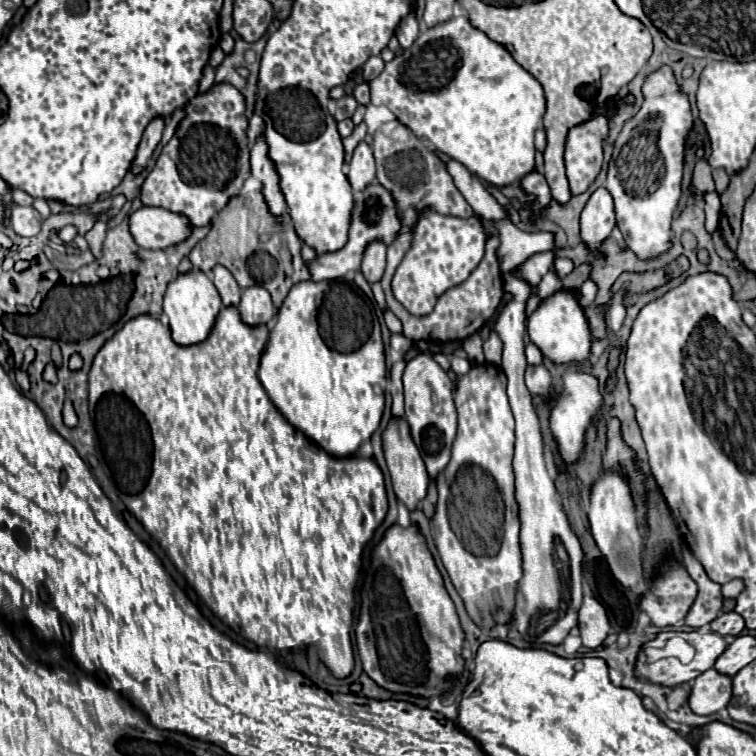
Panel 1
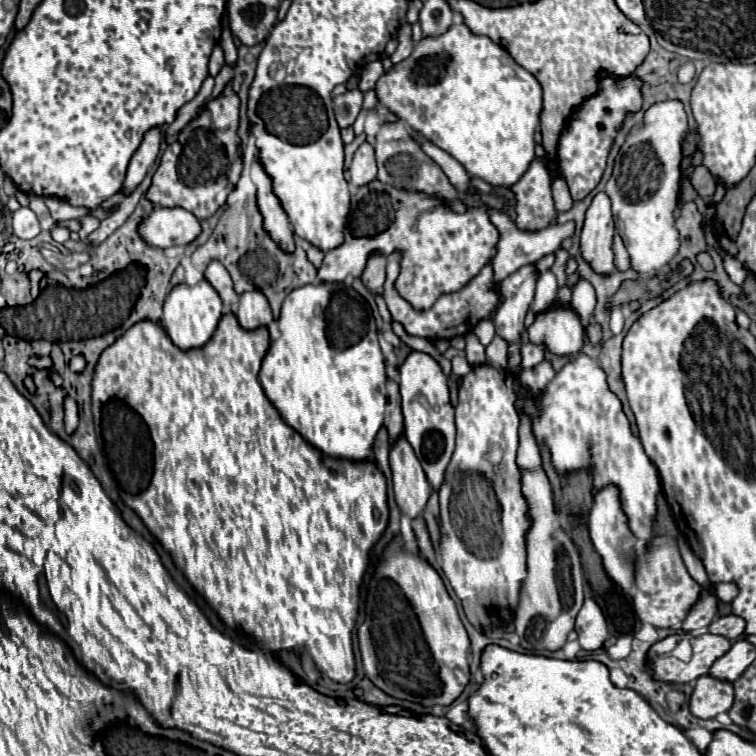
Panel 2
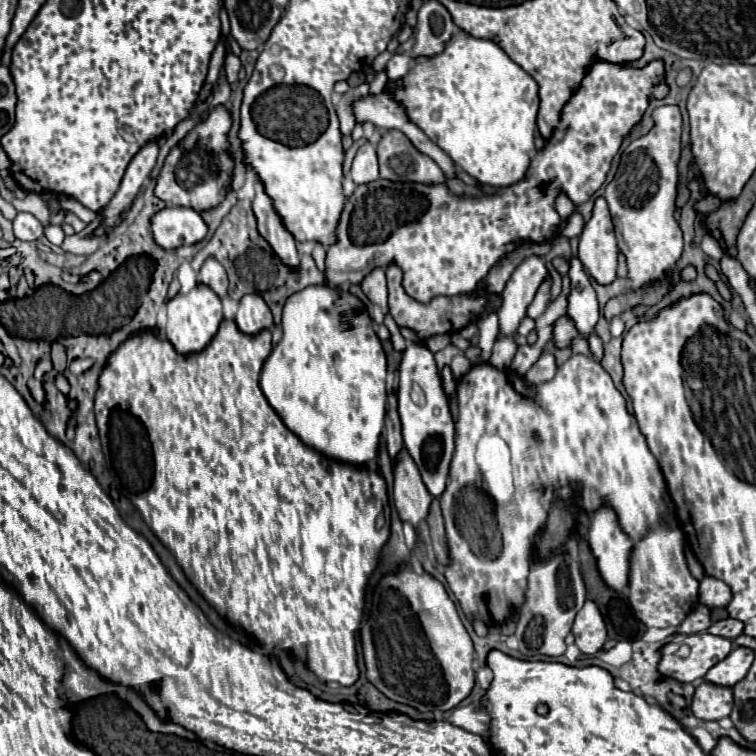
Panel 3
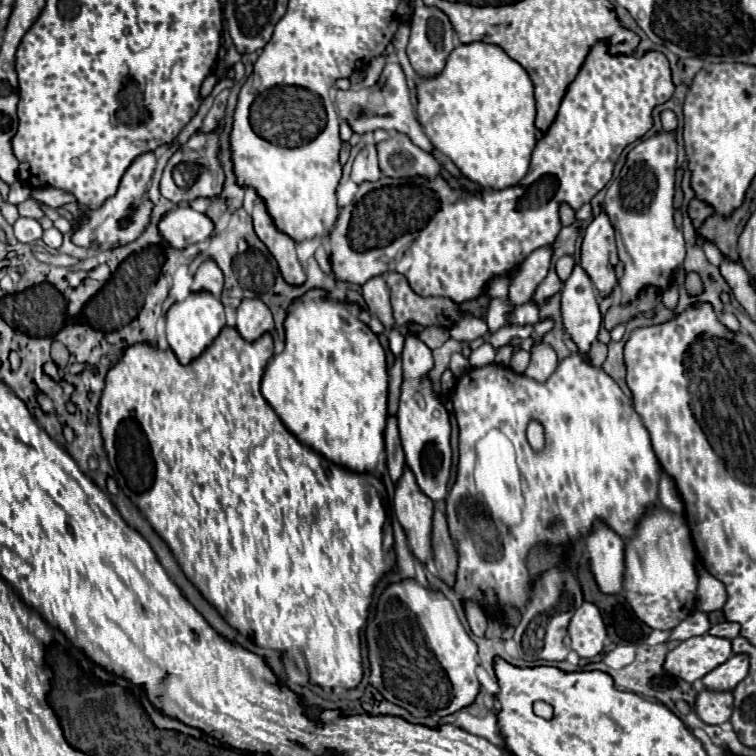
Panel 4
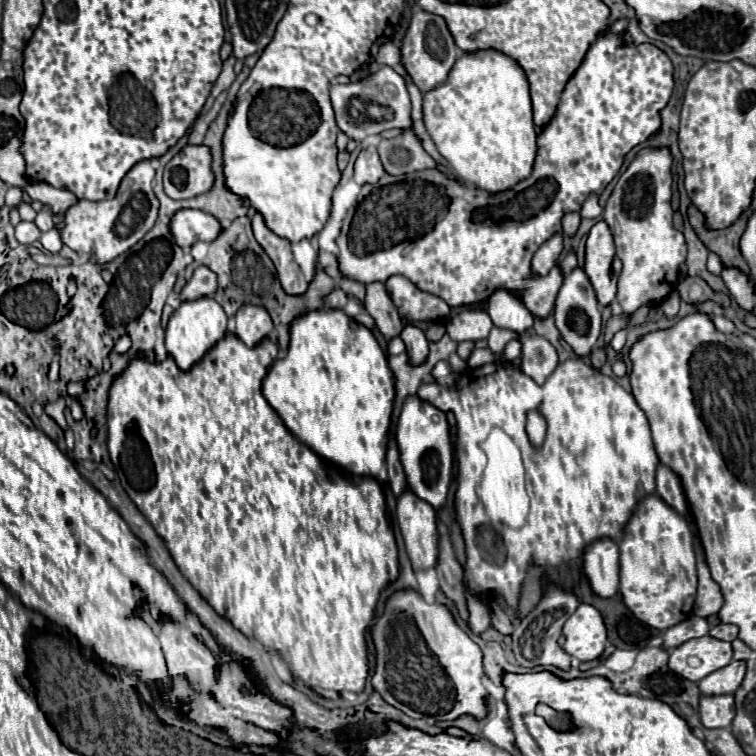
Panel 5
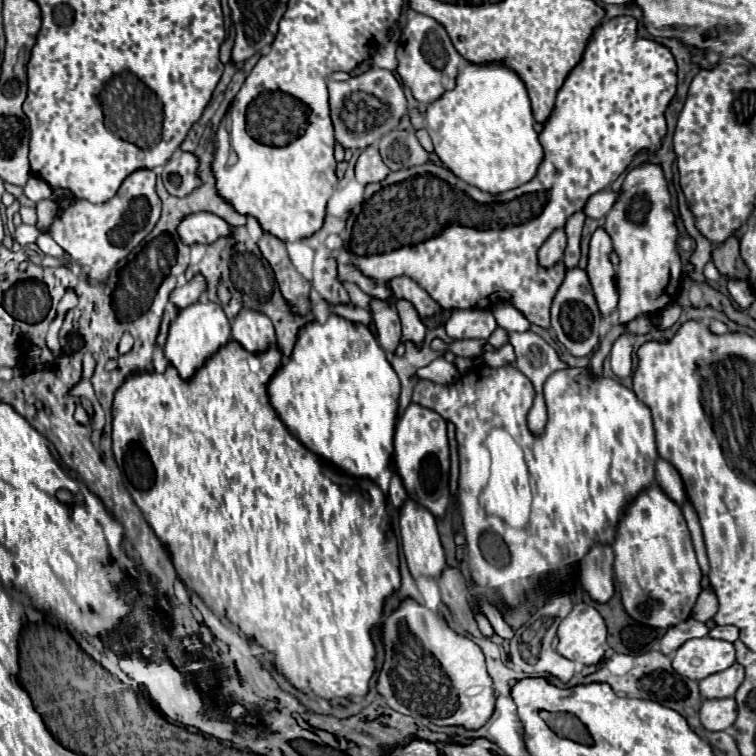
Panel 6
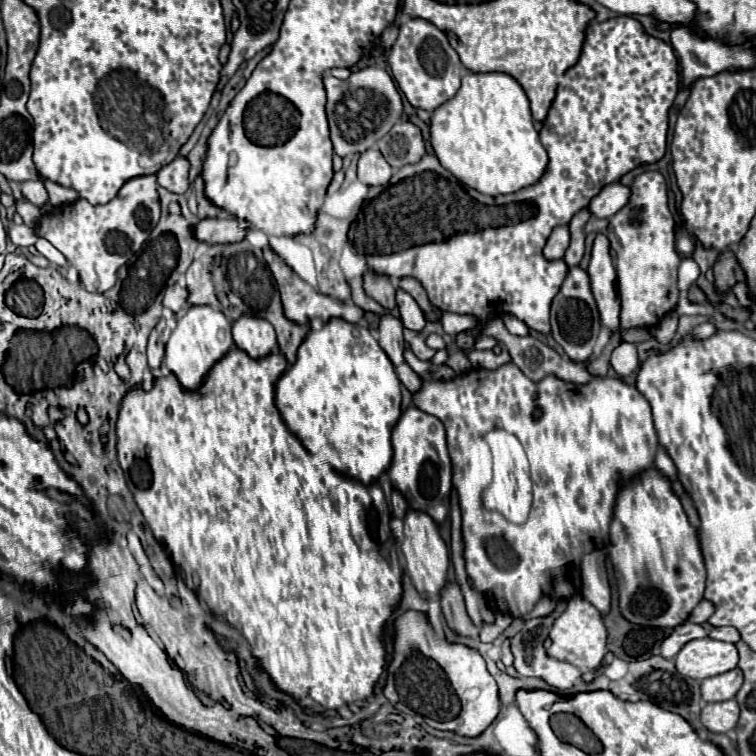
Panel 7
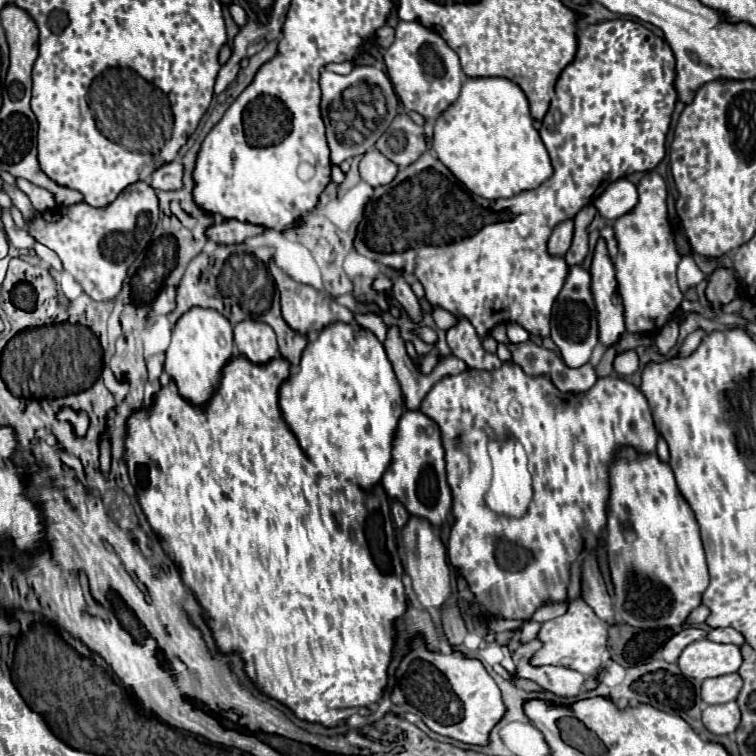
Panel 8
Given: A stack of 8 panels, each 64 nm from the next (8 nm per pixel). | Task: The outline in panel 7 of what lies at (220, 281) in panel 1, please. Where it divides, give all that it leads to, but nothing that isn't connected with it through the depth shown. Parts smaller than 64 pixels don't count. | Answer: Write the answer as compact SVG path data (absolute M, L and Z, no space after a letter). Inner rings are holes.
M174 284L174 286L168 286L164 290L164 298L162 298L162 306L172 310L174 314L180 314L184 310L184 294L188 294L182 286Z

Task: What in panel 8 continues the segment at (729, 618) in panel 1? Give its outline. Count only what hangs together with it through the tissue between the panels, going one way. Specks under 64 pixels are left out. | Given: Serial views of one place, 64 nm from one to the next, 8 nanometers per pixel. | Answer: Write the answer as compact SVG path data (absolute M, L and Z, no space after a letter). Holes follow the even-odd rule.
M714 628L708 632L708 640L712 642L726 642L726 644L736 644L736 646L742 646L746 644L744 636L734 630L734 628Z

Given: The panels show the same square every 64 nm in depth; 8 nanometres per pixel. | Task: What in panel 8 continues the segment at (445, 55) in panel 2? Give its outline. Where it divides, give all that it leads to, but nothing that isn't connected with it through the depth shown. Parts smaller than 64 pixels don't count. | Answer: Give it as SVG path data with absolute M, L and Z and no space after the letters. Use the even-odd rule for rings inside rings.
M468 78L460 98L434 124L434 152L440 162L476 196L486 200L512 198L520 192L534 190L552 176L552 162L538 130L532 124L528 100L518 84L506 78Z

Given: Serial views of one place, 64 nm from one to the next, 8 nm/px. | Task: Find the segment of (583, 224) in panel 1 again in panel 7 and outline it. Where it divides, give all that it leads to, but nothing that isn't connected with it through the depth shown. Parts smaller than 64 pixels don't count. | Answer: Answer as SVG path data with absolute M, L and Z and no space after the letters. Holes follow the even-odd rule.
M598 234L594 240L588 274L602 326L610 332L616 332L620 328L620 298L616 291L616 270L610 258L610 242L604 234Z

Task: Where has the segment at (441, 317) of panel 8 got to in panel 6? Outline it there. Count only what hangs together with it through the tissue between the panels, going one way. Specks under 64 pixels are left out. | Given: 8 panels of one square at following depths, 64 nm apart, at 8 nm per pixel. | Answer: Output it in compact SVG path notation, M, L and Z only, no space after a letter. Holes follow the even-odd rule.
M454 310L444 324L446 334L454 340L464 338L488 338L496 328L496 320L490 310ZM508 332L508 342L514 346L516 354L516 366L522 374L526 374L534 388L540 390L544 380L558 370L570 368L566 362L560 360L558 352L546 344L538 334L534 332Z

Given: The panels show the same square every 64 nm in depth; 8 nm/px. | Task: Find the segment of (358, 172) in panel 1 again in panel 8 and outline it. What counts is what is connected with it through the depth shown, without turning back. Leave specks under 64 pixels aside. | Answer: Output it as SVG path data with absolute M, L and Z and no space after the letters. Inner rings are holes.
M368 150L360 162L360 176L370 186L384 186L398 174L398 166L378 150Z

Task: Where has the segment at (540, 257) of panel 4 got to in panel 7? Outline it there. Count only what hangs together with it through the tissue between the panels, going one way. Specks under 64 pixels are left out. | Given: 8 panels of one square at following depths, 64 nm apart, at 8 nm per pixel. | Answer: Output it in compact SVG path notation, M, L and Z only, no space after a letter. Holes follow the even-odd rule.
M556 226L556 230L552 230L546 246L544 246L544 256L558 260L564 258L564 252L570 244L570 230L568 226Z

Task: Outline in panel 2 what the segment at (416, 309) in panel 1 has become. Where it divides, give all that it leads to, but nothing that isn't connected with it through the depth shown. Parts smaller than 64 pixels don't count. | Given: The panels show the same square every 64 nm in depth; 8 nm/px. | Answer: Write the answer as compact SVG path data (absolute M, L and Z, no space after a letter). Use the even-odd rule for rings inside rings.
M372 180L356 190L352 196L350 218L344 230L344 242L338 248L332 248L324 256L324 264L318 270L318 278L324 282L342 282L346 276L360 278L366 262L372 254L390 256L392 252L400 252L400 276L396 280L396 288L402 298L406 298L414 308L428 310L438 296L452 294L462 290L478 272L492 262L496 256L500 232L492 224L488 206L468 206L466 212L454 212L450 204L436 194L400 190L392 184L384 184L380 180Z

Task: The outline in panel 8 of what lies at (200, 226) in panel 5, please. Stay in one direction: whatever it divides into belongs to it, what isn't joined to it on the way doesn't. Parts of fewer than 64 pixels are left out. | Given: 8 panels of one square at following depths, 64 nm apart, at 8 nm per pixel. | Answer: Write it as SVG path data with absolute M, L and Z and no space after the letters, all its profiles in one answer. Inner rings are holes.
M224 220L222 224L212 226L212 230L208 230L208 238L218 242L218 244L240 244L240 242L244 242L244 238L258 236L264 230L266 230L264 226L256 226L250 222Z

